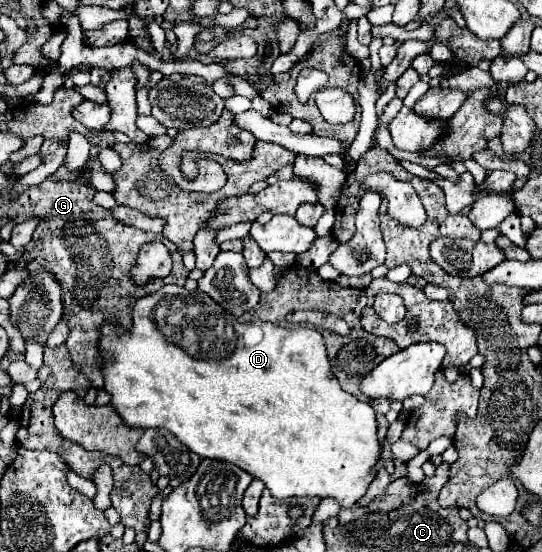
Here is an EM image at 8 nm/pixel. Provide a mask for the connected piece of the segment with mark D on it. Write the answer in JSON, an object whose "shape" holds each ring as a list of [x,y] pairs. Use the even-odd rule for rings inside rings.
{"shape":[[[165,285],[157,293],[147,295],[143,299],[137,299],[133,305],[133,327],[131,333],[125,333],[121,327],[117,327],[113,321],[103,325],[103,341],[101,351],[105,359],[105,391],[111,393],[111,405],[117,407],[119,415],[127,425],[151,429],[151,427],[163,427],[169,429],[183,445],[187,445],[193,453],[201,457],[211,457],[219,461],[229,461],[255,479],[263,481],[265,487],[271,491],[277,499],[287,497],[331,497],[341,507],[353,507],[369,489],[377,475],[377,463],[381,457],[381,441],[377,439],[377,421],[375,411],[371,403],[363,403],[351,393],[343,391],[337,383],[335,375],[331,373],[331,365],[327,359],[327,349],[323,335],[317,329],[299,327],[299,329],[285,329],[267,321],[255,321],[253,323],[239,323],[231,313],[227,313],[223,307],[219,307],[209,295],[203,295],[201,291],[187,291],[179,285]]]}

